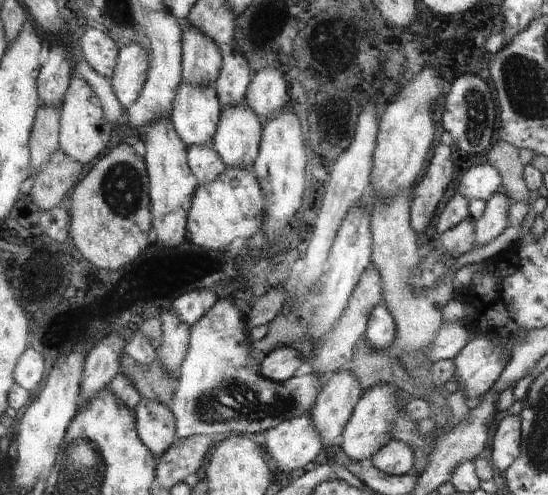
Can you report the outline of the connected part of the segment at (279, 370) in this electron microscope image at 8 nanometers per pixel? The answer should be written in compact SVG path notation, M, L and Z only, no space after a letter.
M282 347L265 357L262 374L273 381L288 381L304 365L304 360L296 348Z

